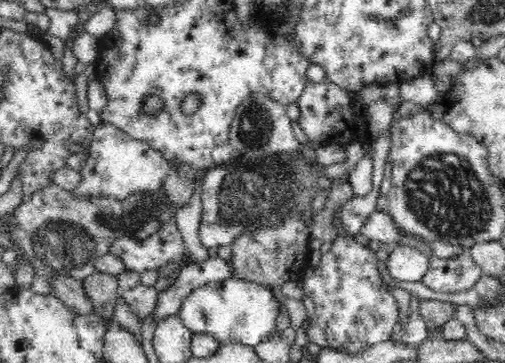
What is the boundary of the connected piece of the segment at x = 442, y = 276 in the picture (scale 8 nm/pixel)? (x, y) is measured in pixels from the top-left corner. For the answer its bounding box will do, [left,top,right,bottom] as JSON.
[422,249,482,293]

